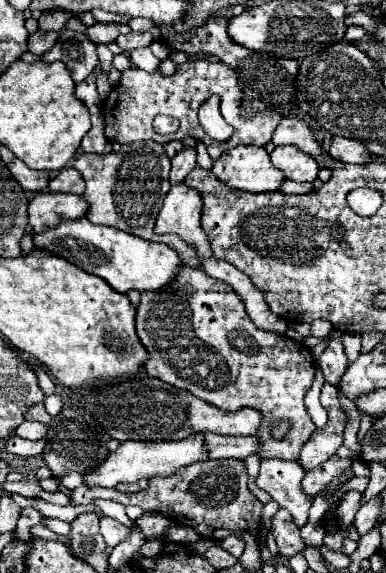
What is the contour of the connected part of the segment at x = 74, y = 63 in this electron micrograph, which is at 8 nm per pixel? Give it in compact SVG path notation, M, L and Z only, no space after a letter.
M64 29L60 31L60 37L56 41L56 45L46 51L42 55L44 61L62 61L68 71L72 73L72 79L76 83L84 81L94 65L98 63L98 55L96 55L96 45L92 45L92 41L88 39L86 33L76 33L72 29Z

